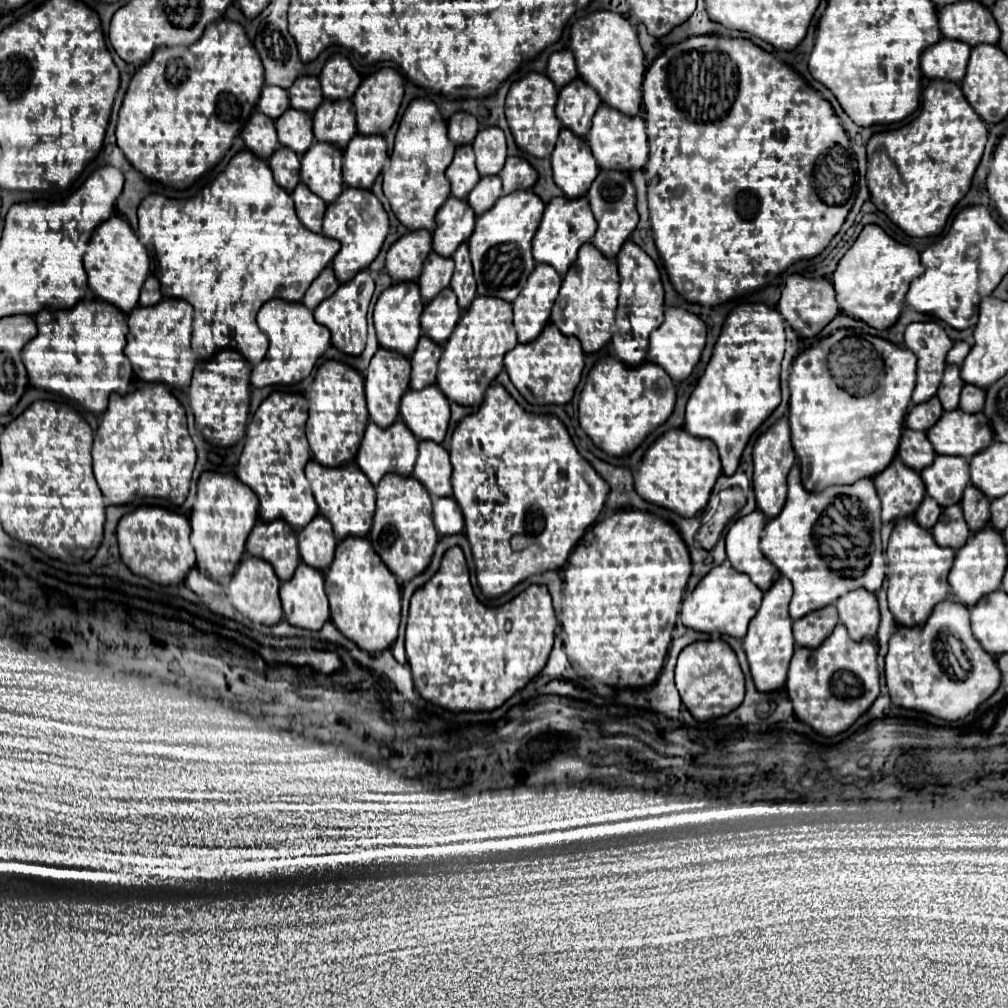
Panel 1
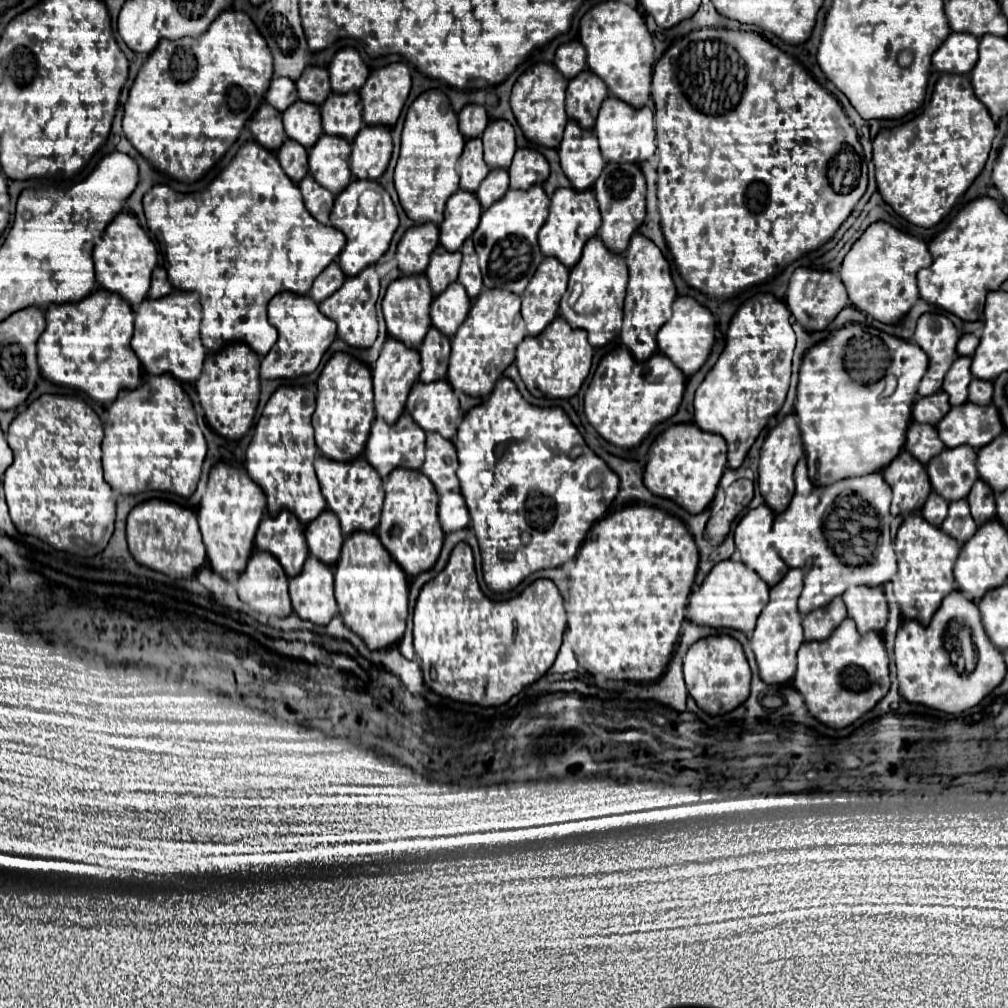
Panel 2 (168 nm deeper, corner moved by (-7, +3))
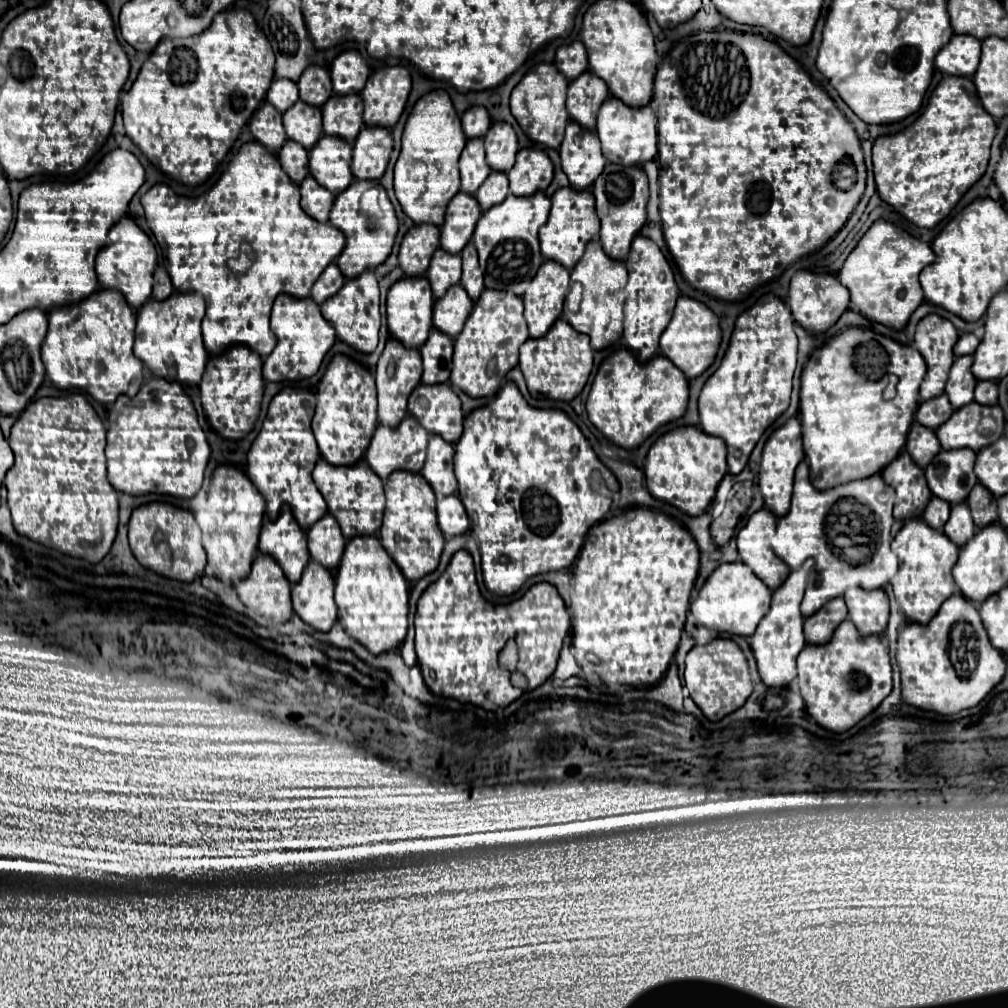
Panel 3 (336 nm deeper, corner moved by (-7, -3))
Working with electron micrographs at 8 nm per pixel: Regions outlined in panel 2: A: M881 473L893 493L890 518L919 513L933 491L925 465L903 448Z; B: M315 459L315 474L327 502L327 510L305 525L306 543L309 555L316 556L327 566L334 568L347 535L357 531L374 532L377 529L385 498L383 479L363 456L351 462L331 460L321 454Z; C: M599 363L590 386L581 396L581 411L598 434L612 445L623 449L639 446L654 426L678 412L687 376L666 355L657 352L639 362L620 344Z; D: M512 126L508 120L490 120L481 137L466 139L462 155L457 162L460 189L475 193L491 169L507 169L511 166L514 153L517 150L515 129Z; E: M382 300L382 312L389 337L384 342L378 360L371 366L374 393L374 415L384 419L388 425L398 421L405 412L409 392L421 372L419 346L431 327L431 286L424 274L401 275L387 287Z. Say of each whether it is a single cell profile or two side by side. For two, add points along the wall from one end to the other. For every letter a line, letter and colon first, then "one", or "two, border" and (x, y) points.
A: one
B: two, border (327, 509), (335, 515), (339, 522), (340, 530), (345, 536)
C: one
D: two, border (481, 137), (482, 158), (490, 169)
E: two, border (389, 337), (399, 339), (408, 347), (418, 349)

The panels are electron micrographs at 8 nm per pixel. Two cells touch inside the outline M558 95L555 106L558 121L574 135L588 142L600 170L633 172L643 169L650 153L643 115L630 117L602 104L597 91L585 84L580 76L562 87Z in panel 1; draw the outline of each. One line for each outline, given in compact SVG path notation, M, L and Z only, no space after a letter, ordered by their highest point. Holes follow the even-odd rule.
M578 76L562 87L558 95L555 106L558 121L577 137L585 138L592 126L594 113L602 105L597 91Z
M602 104L594 113L592 126L584 138L593 152L600 170L633 172L642 170L650 153L643 115L630 117Z

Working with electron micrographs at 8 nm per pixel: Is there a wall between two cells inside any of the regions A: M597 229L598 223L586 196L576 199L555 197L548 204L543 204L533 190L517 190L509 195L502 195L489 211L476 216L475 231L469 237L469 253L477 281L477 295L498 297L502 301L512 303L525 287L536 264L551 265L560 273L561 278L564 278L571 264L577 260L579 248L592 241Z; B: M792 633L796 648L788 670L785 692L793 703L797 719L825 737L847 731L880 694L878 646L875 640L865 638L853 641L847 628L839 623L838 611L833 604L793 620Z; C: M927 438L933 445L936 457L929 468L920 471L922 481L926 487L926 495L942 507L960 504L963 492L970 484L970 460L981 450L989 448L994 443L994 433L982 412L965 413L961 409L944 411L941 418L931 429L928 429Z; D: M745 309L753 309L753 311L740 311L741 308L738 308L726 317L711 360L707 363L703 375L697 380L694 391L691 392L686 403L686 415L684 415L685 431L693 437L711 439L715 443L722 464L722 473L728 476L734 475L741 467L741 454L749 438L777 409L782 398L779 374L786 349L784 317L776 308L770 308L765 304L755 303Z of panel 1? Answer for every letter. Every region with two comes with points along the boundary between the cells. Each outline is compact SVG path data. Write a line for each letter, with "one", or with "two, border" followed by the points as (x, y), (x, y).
A: two, border (546, 204), (541, 220), (531, 240), (531, 253), (536, 263)
B: two, border (838, 621), (832, 631), (814, 648), (796, 646)
C: two, border (936, 455), (958, 455), (963, 456), (968, 461)
D: one

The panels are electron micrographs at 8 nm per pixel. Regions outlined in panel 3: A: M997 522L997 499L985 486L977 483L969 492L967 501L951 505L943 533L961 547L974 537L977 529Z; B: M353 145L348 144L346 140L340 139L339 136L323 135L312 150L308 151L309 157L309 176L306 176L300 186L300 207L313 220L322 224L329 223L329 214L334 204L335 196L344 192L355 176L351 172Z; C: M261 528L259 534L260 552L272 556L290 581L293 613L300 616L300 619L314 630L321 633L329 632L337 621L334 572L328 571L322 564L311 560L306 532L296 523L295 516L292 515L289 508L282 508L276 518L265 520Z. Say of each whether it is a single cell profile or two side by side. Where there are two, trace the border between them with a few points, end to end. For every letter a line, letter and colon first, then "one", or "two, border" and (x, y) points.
A: two, border (967, 501), (972, 521), (977, 528)
B: two, border (309, 175), (322, 185), (334, 196)
C: two, border (311, 560), (303, 568), (299, 580), (291, 585)

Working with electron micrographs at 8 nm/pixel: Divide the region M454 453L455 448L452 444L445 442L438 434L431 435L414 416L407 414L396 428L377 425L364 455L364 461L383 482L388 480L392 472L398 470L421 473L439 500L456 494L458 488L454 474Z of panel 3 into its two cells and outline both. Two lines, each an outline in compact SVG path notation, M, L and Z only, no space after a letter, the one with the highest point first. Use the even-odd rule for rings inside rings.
M407 414L402 422L396 428L390 426L377 425L374 435L366 453L364 455L365 463L368 463L374 473L384 482L388 480L390 474L394 471L405 470L412 473L421 473L425 464L427 453L427 444L430 433L419 424L418 420Z
M438 434L430 435L421 476L430 484L438 500L456 494L458 482L454 474L454 453L452 444Z

